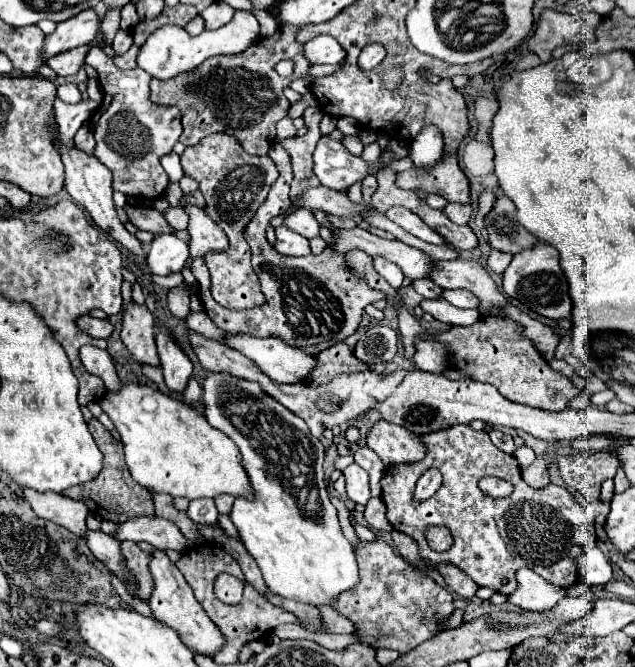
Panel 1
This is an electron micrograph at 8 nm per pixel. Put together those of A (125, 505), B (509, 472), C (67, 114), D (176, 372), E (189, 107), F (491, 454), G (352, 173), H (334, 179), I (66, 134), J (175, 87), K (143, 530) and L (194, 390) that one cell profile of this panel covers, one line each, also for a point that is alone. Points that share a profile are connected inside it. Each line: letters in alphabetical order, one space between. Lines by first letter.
A
B F
C I
D
E J
G H
K
L

